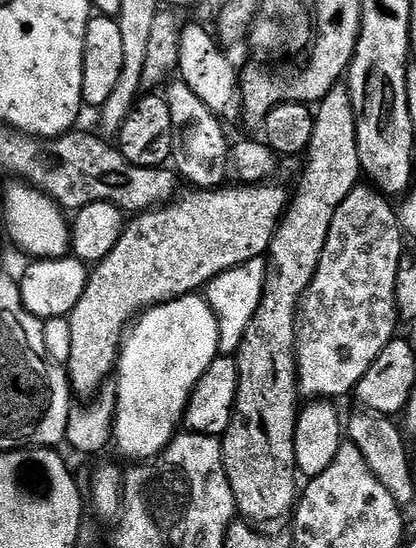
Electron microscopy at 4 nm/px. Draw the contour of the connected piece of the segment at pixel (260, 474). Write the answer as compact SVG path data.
M338 85L334 89L330 89L330 93L326 93L326 97L320 100L315 108L314 114L314 133L310 137L310 145L306 152L304 163L304 176L300 179L296 191L291 196L288 204L288 210L284 212L284 217L280 221L280 228L276 230L276 235L272 238L266 252L266 266L264 269L264 288L262 289L260 304L254 313L254 317L250 321L250 325L246 325L244 336L242 337L242 345L237 349L234 356L236 368L238 369L238 383L236 389L236 400L234 401L234 409L232 410L232 420L230 425L225 429L222 436L222 446L224 449L224 468L226 469L226 477L230 481L230 489L234 493L234 501L236 502L236 510L241 520L247 521L249 524L255 525L257 528L264 529L267 523L276 523L279 519L287 520L293 514L294 508L298 502L298 483L296 487L296 479L298 480L298 472L296 469L296 454L294 453L294 441L296 440L296 417L298 414L298 406L296 407L296 399L298 400L298 384L296 381L296 310L300 307L300 298L306 293L306 289L310 285L310 281L316 272L316 265L322 255L322 249L326 243L326 237L330 231L330 221L334 221L334 213L338 209L338 205L342 205L342 201L346 201L346 197L361 182L362 172L360 170L360 158L358 157L358 143L356 141L356 118L350 101L350 93L347 86Z

